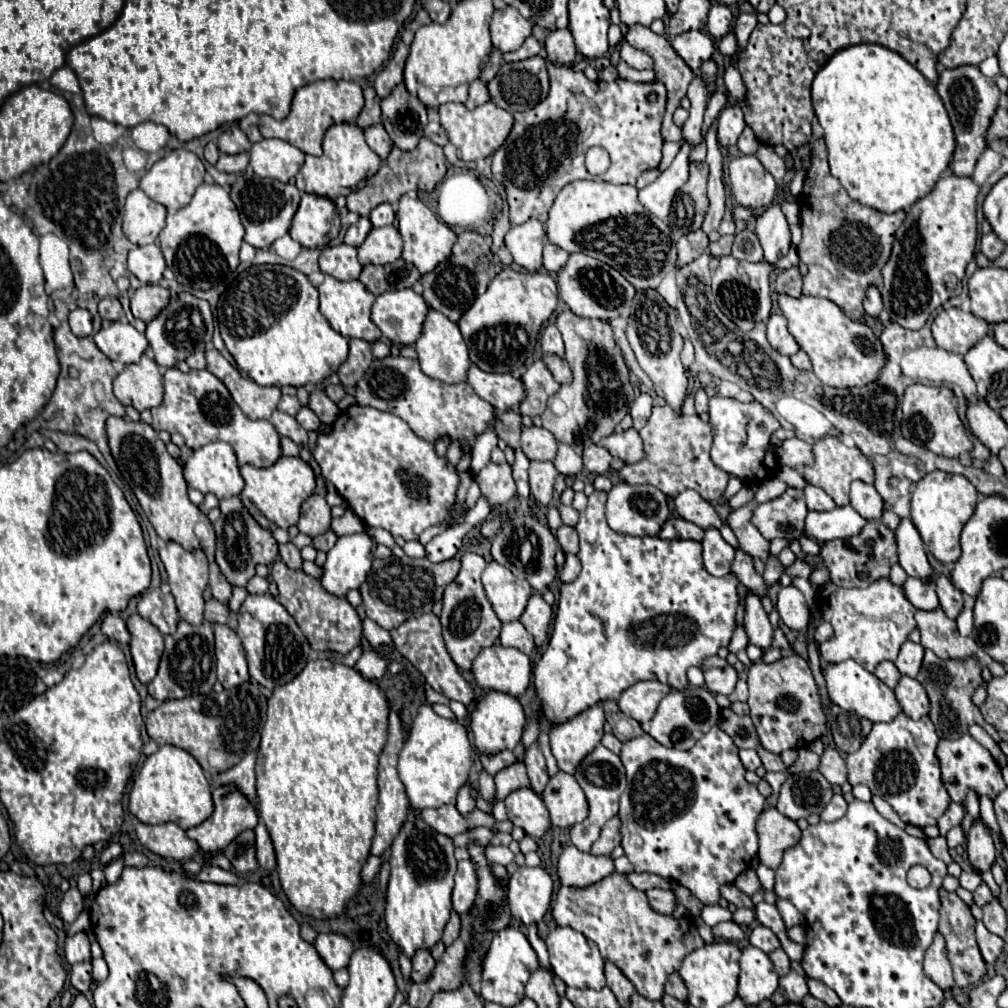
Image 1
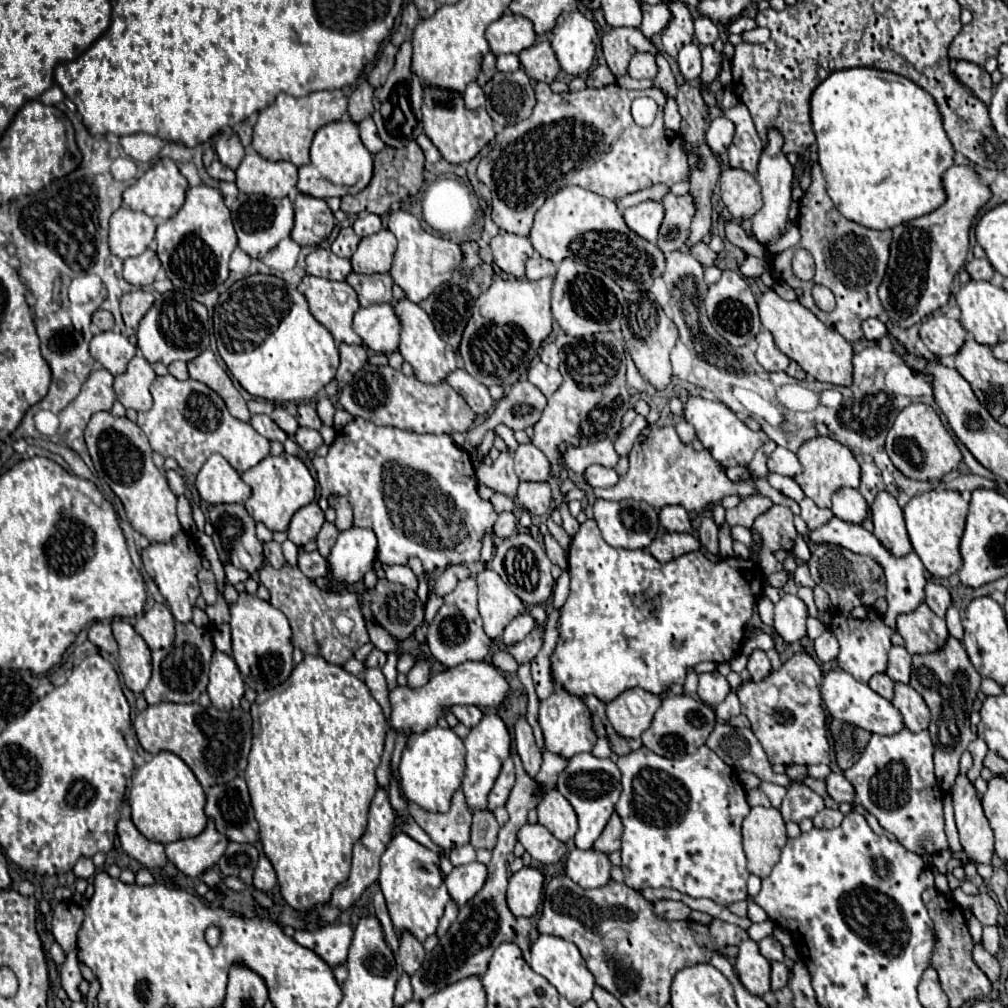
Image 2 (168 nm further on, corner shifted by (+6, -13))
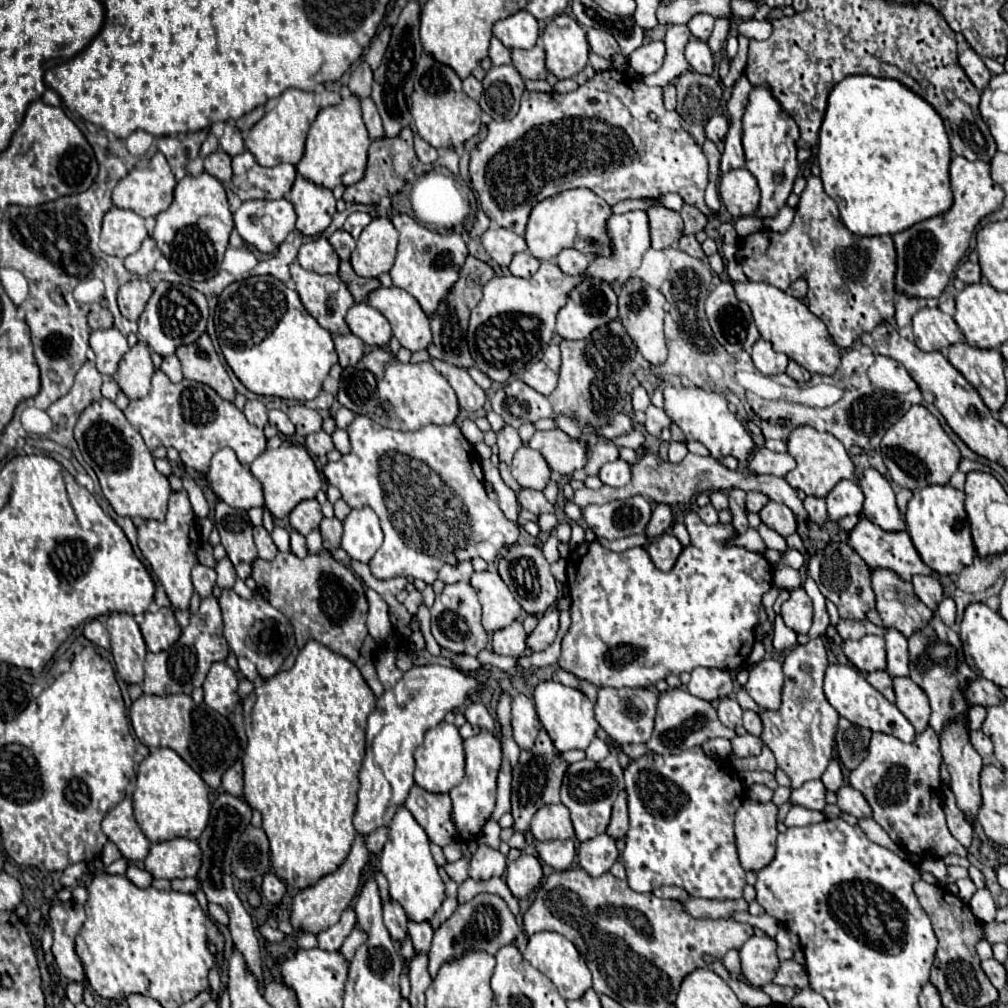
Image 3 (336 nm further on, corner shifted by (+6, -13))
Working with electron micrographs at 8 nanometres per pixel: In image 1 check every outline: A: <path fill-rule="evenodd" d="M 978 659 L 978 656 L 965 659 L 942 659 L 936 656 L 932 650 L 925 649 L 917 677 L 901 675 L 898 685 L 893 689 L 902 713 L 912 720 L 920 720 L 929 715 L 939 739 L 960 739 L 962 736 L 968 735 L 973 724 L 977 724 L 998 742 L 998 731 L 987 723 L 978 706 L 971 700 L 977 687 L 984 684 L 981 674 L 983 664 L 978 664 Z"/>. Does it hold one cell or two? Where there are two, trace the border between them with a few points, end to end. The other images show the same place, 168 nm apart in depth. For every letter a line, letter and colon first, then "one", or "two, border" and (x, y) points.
A: two, border (915, 679), (922, 685), (927, 694), (930, 704), (929, 714)

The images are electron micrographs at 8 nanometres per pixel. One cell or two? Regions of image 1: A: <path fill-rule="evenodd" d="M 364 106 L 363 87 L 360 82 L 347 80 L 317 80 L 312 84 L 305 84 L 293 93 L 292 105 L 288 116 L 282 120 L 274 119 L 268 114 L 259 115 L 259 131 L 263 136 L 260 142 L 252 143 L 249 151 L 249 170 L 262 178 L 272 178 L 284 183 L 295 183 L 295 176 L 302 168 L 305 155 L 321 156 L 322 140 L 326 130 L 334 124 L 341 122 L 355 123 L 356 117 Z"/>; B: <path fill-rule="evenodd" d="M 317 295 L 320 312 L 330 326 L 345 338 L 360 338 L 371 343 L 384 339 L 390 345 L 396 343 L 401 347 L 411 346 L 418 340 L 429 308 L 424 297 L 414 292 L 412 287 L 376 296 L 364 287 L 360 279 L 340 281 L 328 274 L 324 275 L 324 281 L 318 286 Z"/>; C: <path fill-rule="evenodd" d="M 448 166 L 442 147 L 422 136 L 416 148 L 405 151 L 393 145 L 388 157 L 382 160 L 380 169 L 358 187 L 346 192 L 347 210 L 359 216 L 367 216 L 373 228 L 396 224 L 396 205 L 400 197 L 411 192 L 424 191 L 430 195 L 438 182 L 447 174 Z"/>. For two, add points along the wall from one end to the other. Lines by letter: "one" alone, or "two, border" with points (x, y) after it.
A: two, border (263, 139), (272, 137), (284, 139), (295, 145), (304, 155)
B: two, border (376, 296), (371, 305), (369, 317), (379, 329), (382, 338)
C: two, border (395, 206), (386, 202), (378, 203), (368, 213), (367, 217)

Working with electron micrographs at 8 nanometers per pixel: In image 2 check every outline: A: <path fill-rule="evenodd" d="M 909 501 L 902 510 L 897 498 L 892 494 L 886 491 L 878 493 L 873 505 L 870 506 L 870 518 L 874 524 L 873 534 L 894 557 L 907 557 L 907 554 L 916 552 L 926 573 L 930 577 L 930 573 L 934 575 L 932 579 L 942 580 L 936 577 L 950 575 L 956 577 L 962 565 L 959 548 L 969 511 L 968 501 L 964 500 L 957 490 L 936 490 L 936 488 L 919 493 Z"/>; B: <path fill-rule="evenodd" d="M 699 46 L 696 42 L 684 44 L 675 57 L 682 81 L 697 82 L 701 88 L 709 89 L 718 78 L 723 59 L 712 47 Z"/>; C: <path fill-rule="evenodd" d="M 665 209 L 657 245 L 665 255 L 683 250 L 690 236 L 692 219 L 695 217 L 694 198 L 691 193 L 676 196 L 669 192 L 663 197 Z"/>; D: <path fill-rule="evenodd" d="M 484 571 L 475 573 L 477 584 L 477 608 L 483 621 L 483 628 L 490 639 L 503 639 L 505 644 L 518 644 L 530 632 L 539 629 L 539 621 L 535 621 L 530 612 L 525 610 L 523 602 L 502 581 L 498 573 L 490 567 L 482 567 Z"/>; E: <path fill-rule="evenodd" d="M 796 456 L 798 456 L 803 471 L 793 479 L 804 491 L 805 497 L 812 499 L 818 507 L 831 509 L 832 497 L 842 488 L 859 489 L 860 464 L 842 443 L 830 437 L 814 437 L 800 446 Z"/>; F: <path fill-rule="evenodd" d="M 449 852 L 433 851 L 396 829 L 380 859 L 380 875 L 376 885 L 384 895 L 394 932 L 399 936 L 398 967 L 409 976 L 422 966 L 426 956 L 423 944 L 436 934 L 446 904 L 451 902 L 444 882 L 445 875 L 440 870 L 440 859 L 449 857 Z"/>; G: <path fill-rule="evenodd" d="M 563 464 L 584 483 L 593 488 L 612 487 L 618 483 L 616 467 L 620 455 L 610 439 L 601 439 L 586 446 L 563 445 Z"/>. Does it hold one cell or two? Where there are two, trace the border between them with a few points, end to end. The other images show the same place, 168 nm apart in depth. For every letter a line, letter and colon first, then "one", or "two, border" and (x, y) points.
A: two, border (903, 510), (904, 523), (913, 551)
B: two, border (702, 47), (700, 49), (701, 70), (697, 82)
C: one
D: two, border (525, 611), (520, 612), (505, 627), (501, 638)
E: one
F: two, border (398, 935), (407, 932), (423, 943)
G: two, border (612, 468), (594, 463), (583, 472), (581, 477)

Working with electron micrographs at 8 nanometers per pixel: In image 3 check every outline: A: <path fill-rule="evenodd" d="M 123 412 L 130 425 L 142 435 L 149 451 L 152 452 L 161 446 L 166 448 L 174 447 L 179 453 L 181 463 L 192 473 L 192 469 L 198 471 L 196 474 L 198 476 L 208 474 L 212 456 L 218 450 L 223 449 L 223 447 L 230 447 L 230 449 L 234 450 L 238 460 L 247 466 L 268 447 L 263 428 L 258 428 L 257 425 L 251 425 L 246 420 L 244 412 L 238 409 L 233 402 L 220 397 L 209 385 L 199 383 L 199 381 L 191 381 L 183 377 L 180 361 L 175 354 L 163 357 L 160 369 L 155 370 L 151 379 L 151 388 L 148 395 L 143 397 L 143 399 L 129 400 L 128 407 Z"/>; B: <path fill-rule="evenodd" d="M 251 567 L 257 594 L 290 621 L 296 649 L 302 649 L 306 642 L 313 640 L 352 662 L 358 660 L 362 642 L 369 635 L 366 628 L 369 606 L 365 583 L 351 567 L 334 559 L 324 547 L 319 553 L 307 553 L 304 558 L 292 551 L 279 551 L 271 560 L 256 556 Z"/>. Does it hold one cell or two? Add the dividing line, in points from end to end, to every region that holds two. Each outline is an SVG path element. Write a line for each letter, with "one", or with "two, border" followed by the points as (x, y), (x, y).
A: two, border (159, 370), (174, 382), (185, 378)
B: one

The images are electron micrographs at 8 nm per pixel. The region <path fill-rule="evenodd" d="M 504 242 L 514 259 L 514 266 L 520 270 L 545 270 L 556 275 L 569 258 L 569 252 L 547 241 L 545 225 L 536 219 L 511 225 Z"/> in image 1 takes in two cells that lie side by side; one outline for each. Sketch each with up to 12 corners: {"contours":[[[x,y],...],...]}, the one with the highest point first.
{"contours":[[[511,225],[504,242],[516,268],[543,270],[545,225]],[[547,241],[541,257],[543,270],[556,275],[569,252]]]}

